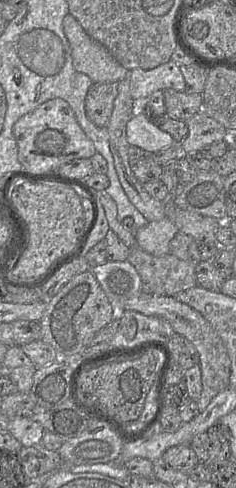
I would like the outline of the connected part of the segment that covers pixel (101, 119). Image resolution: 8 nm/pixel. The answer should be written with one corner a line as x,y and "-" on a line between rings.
116,82
91,85
85,98
85,112
94,125
107,128
117,95
118,83

